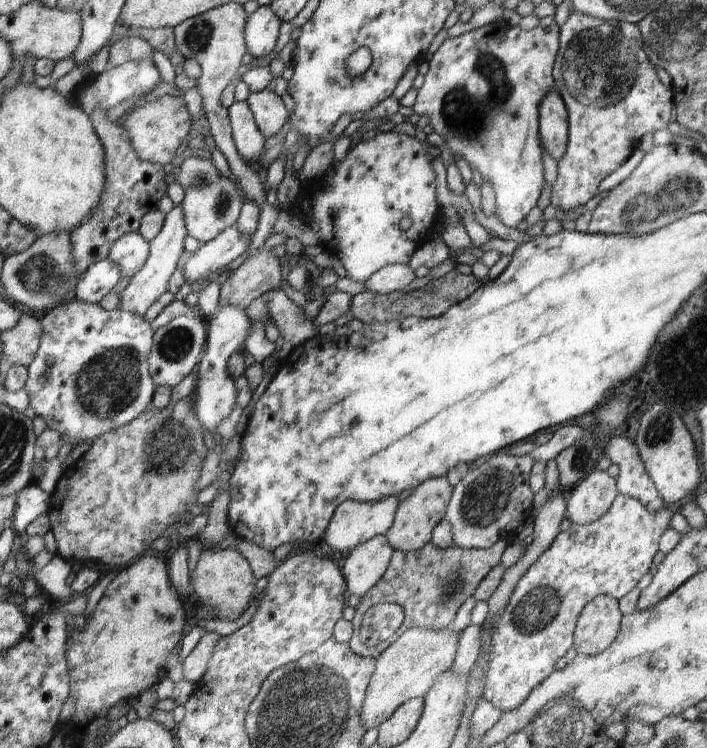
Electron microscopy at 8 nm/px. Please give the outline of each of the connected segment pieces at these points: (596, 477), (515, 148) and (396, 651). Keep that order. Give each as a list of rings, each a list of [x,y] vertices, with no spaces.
[[[594,470],[567,491],[566,517],[574,525],[586,525],[604,516],[619,495],[617,482],[607,471]]]
[[[500,18],[492,24],[447,38],[429,61],[429,71],[413,105],[418,116],[428,118],[428,131],[438,132],[452,154],[464,158],[472,169],[479,170],[483,180],[492,184],[496,194],[496,218],[512,230],[518,228],[536,206],[545,184],[539,106],[542,98],[555,90],[553,66],[558,49],[559,26],[555,21],[546,28],[539,25],[525,30]]]
[[[451,627],[446,630],[414,628],[406,630],[396,642],[388,644],[376,659],[374,674],[364,696],[364,708],[360,716],[364,728],[372,730],[379,727],[401,704],[408,700],[424,698],[432,684],[440,678],[440,674],[453,666],[460,635],[458,632],[452,632]]]

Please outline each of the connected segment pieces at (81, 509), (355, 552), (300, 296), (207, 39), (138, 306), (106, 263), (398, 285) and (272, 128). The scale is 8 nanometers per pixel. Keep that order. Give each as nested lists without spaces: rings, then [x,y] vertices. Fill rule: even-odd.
[[[190,399],[180,400],[180,402],[172,402],[166,408],[156,408],[150,406],[138,418],[132,420],[130,424],[124,424],[112,432],[104,432],[91,442],[90,449],[84,453],[73,465],[66,468],[55,485],[55,490],[50,497],[48,503],[48,514],[51,524],[51,531],[56,539],[58,555],[65,558],[69,563],[77,561],[78,563],[86,563],[86,560],[104,564],[104,566],[124,566],[124,564],[132,563],[141,555],[150,553],[150,544],[154,542],[164,530],[170,525],[179,521],[182,512],[190,511],[190,508],[196,504],[198,496],[198,488],[196,482],[200,478],[202,464],[208,456],[208,448],[204,444],[204,425],[196,416],[196,411]]]
[[[386,535],[374,536],[353,548],[341,570],[348,595],[364,596],[384,576],[394,551]]]
[[[260,249],[260,252],[255,251],[251,253],[251,255],[248,255],[244,262],[231,272],[230,278],[221,284],[218,308],[232,304],[232,306],[238,306],[238,308],[246,310],[256,298],[260,298],[260,296],[265,295],[271,290],[278,289],[284,291],[288,298],[292,299],[296,305],[302,308],[310,320],[314,320],[318,316],[319,311],[330,294],[326,293],[316,300],[307,301],[304,296],[305,291],[295,290],[288,282],[282,280],[282,270],[280,270],[279,259],[274,256],[273,249]]]
[[[230,2],[176,25],[174,36],[178,52],[185,59],[194,58],[200,64],[201,76],[198,78],[197,89],[202,96],[203,114],[210,124],[210,135],[215,140],[217,148],[226,157],[232,174],[236,176],[238,187],[244,194],[243,200],[245,202],[253,201],[262,212],[262,204],[266,202],[267,190],[262,186],[260,174],[240,158],[232,136],[229,110],[220,104],[222,90],[237,80],[238,68],[247,52],[246,42],[244,42],[246,18],[247,13],[244,11],[243,5]]]
[[[183,206],[174,207],[166,216],[165,221],[160,231],[150,243],[149,256],[144,263],[144,266],[132,276],[129,284],[120,294],[120,302],[118,302],[118,310],[124,312],[132,312],[138,316],[144,316],[148,308],[166,292],[168,288],[168,280],[174,274],[174,270],[178,268],[180,256],[184,252],[183,242],[186,240],[187,230],[184,222]]]
[[[107,258],[87,268],[81,280],[76,284],[75,298],[80,302],[99,304],[112,288],[120,282],[122,270],[118,263],[110,262]]]
[[[393,264],[375,272],[364,282],[366,291],[374,294],[392,294],[402,292],[415,278],[410,265]]]
[[[267,88],[250,93],[246,104],[250,106],[256,126],[264,134],[264,138],[278,134],[289,118],[282,97]]]

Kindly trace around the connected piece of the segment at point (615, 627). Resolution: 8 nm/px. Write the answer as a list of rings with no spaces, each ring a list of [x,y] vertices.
[[[608,595],[593,598],[576,621],[573,647],[577,654],[596,656],[616,640],[623,614],[619,602]]]

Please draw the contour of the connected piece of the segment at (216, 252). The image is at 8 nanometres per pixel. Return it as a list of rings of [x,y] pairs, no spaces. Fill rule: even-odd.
[[[236,225],[225,230],[220,236],[204,243],[198,251],[191,254],[183,268],[185,282],[192,285],[199,281],[201,284],[217,269],[240,258],[250,243],[244,234],[238,232]]]

